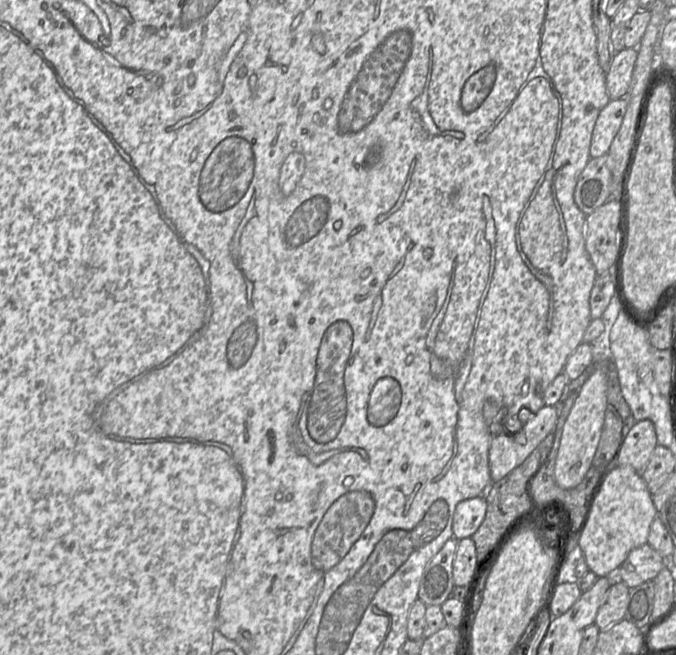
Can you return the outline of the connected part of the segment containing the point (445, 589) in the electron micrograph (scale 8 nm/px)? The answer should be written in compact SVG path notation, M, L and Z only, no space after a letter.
M454 537L448 539L425 567L419 584L418 599L426 606L441 606L456 586L452 570L458 541Z

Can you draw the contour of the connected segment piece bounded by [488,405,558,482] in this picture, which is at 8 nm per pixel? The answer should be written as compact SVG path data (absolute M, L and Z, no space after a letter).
M544 405L535 414L529 414L521 420L522 427L518 432L501 433L492 437L488 459L490 476L493 482L499 481L514 468L522 464L550 432L554 433L558 420L558 407Z

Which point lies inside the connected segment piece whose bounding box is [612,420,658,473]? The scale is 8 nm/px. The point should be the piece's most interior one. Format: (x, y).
(637, 447)

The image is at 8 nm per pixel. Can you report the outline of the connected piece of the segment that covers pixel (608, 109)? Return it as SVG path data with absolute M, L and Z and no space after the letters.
M626 99L610 100L595 121L589 148L590 158L606 155L627 110Z

